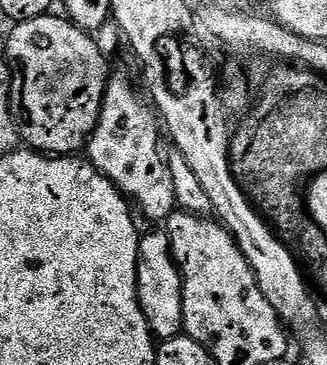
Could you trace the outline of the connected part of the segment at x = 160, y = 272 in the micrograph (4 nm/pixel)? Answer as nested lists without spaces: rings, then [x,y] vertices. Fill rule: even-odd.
[[[166,230],[151,231],[139,240],[137,293],[152,336],[156,340],[174,339],[183,331],[183,278],[171,252]]]

